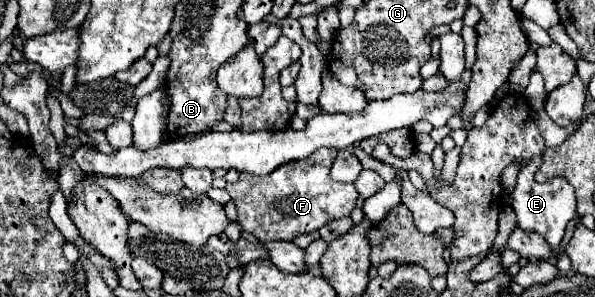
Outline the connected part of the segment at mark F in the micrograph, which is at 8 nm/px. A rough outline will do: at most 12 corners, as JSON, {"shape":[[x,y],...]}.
{"shape":[[338,149],[228,183],[238,225],[292,241],[348,217]]}

